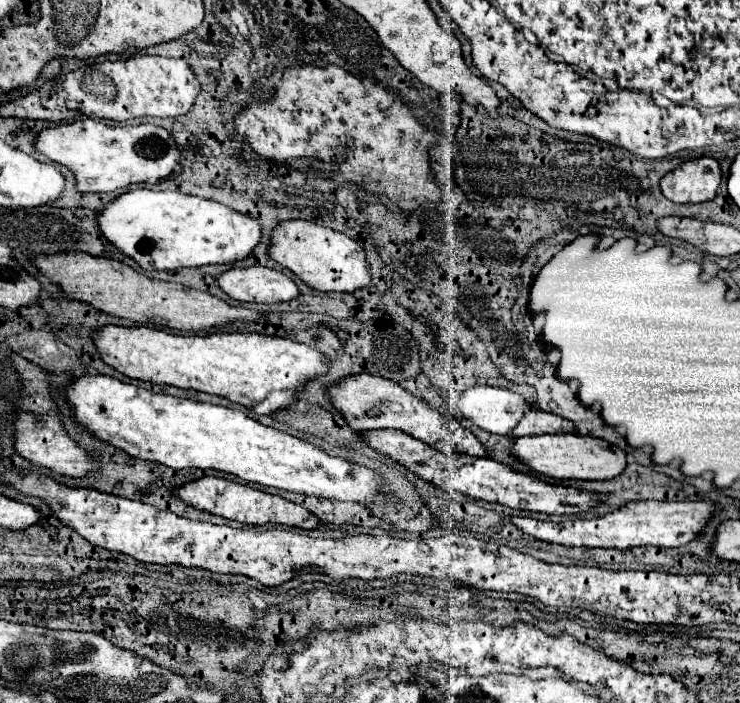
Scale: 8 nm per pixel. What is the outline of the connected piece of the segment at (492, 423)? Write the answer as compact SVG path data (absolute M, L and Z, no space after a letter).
M479 385L463 391L455 407L473 425L489 433L509 435L529 409L529 403L513 391Z

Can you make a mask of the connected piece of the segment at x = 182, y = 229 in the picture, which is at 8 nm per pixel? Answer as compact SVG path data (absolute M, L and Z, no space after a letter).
M127 191L97 211L97 223L99 231L103 231L103 237L143 269L167 271L245 259L259 243L261 235L257 219L241 215L217 201L179 191Z

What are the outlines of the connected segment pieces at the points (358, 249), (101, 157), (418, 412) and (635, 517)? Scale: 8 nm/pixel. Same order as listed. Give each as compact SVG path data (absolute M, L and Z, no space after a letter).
M293 219L279 223L279 227L271 231L269 255L273 261L293 271L307 287L315 291L353 293L355 289L369 287L371 283L363 245L359 245L355 239L349 239L343 233L337 233L327 227L319 227L311 221Z
M81 117L73 123L43 129L33 145L47 159L65 165L77 181L77 191L99 193L129 187L133 183L157 183L181 171L179 147L163 129L143 125L109 125L101 119Z
M369 373L349 375L345 379L339 379L337 383L327 387L327 395L331 395L331 405L337 407L337 411L347 419L347 425L355 431L369 431L369 429L399 429L407 435L431 445L437 451L443 451L445 455L475 455L475 457L487 457L487 449L475 439L475 435L469 429L463 429L457 421L445 419L439 411L429 409L429 405L405 389L399 387L399 383L375 377Z
M629 501L613 513L593 519L571 519L563 523L537 521L531 517L509 517L511 523L523 533L563 547L607 547L607 549L627 549L637 545L657 545L657 547L681 547L695 539L695 535L707 525L707 519L715 511L711 501Z

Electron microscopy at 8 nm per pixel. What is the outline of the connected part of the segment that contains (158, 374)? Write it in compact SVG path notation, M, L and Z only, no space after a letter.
M107 325L95 331L93 341L101 359L131 379L221 395L257 415L289 407L297 387L329 371L329 361L319 351L293 339L263 333L173 335L145 325Z

